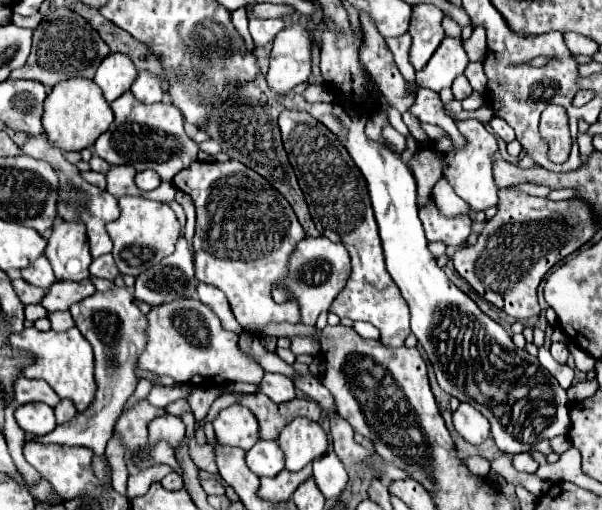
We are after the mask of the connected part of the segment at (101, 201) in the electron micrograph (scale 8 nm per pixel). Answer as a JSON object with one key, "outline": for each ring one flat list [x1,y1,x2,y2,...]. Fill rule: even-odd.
{"outline":[[32,137,24,143,22,151,34,159,40,159,40,161,46,161,52,165,52,169,58,173,58,179,60,179,60,189,58,189,58,205,56,205,56,213,60,219,64,221,74,221,74,223,84,223,86,229,88,229,88,241,90,241,90,253,92,257,100,257,104,253,110,253,112,251,112,241,108,237,108,231,106,231,106,223,116,219,120,215,120,209,118,209,118,199,114,195,110,195,108,191,102,191,98,189,96,185,90,185,88,181,82,179,80,171,76,165,68,163,66,157,62,155,60,149,52,147,48,143,46,137]]}

